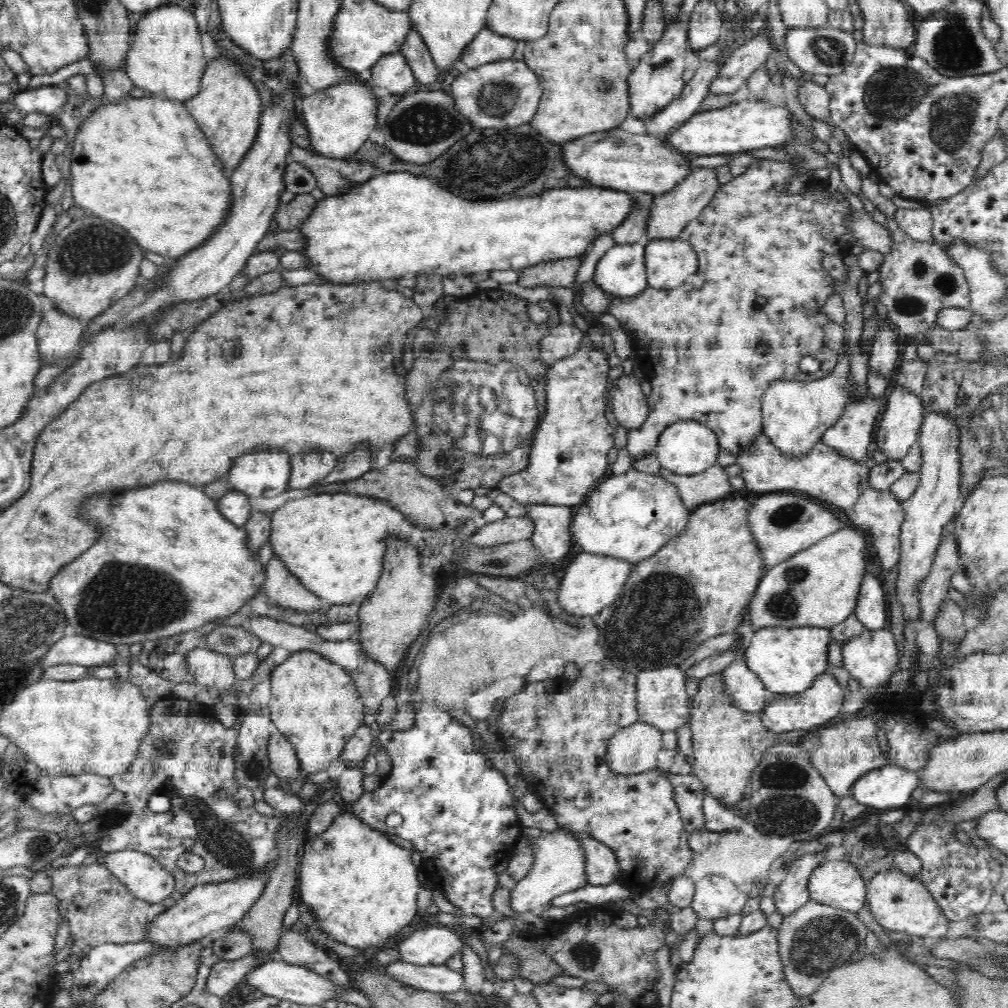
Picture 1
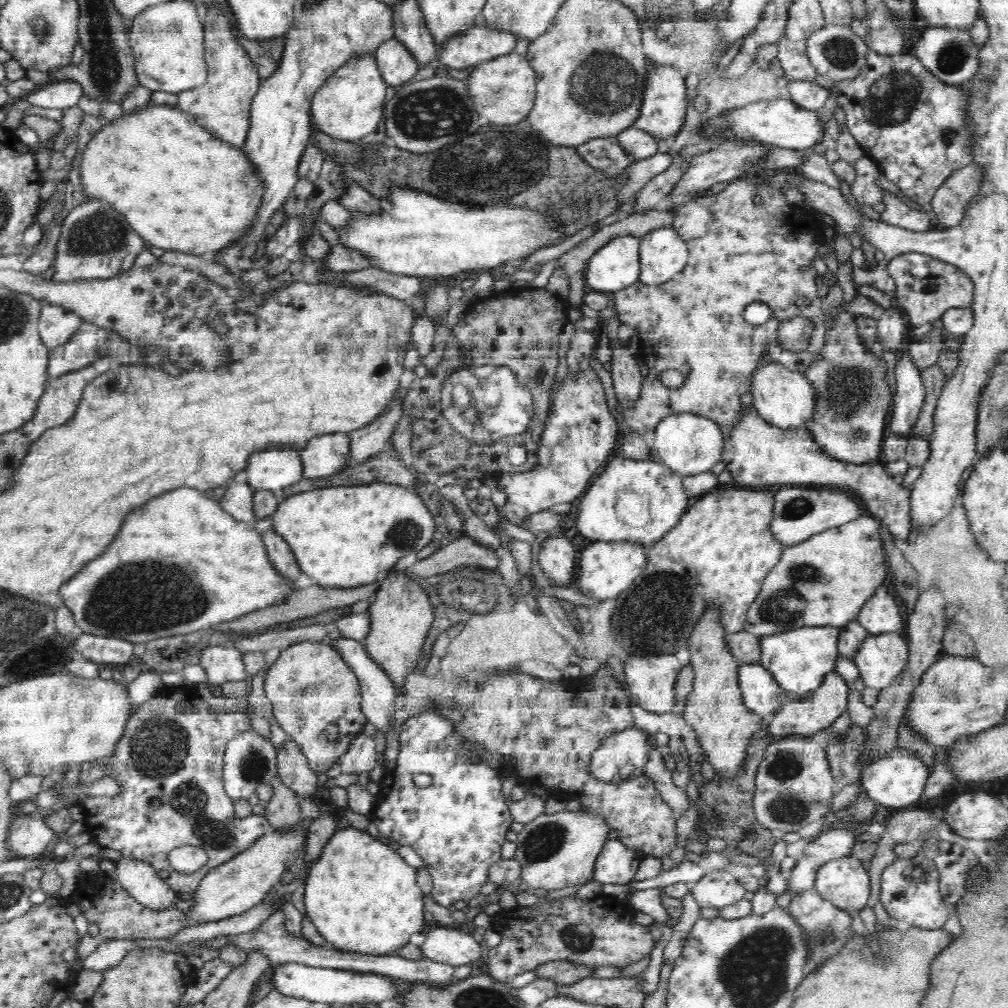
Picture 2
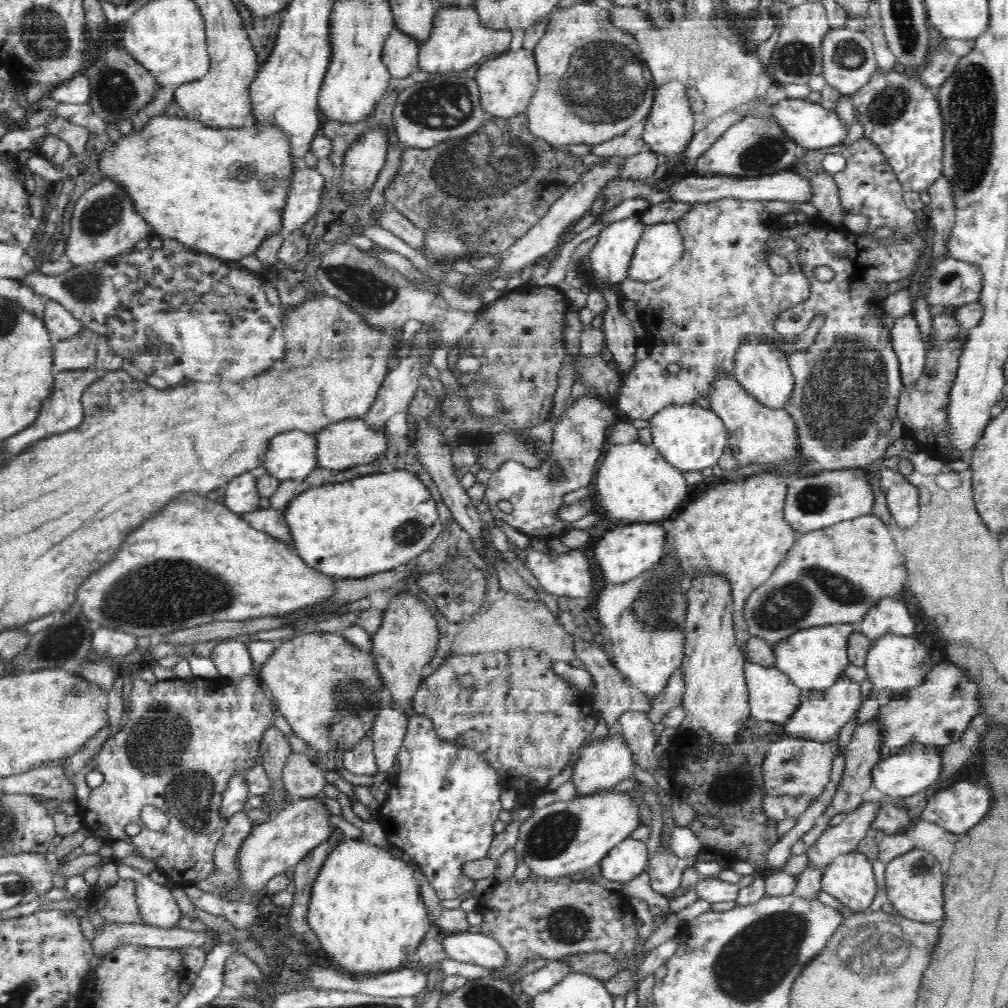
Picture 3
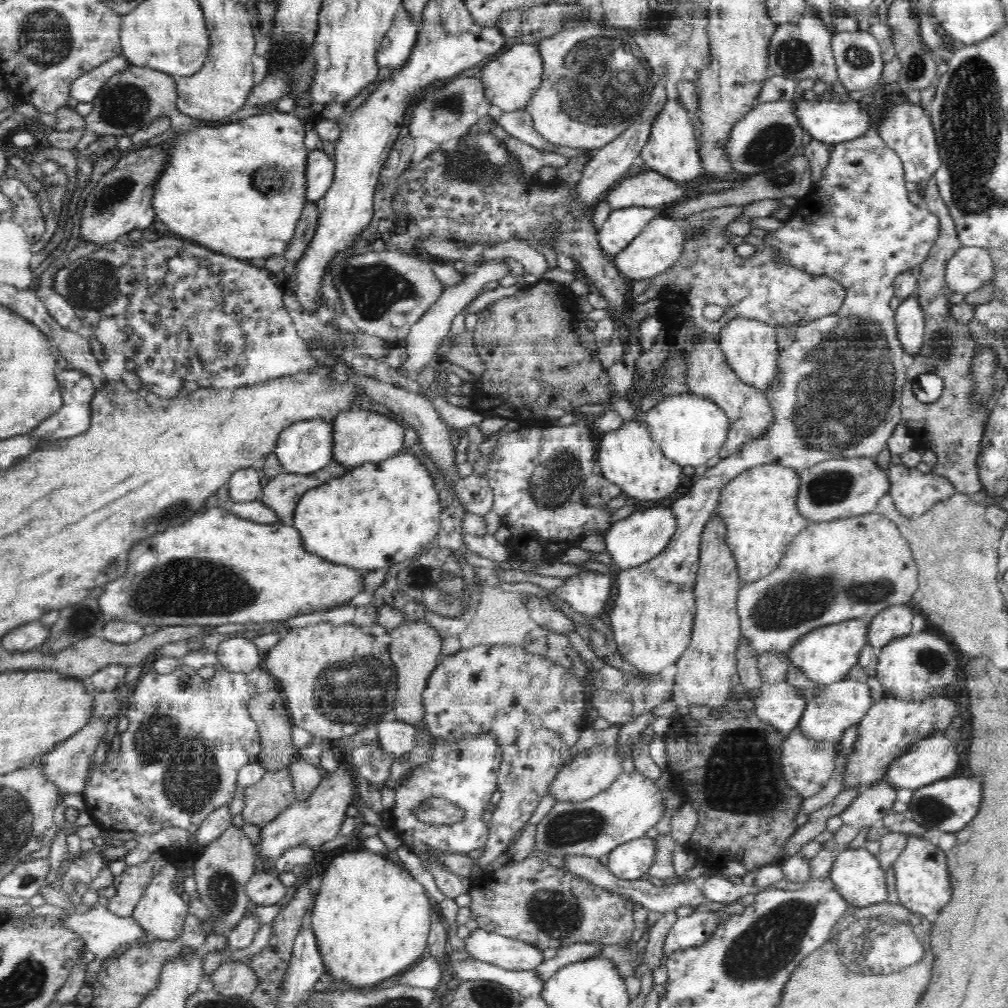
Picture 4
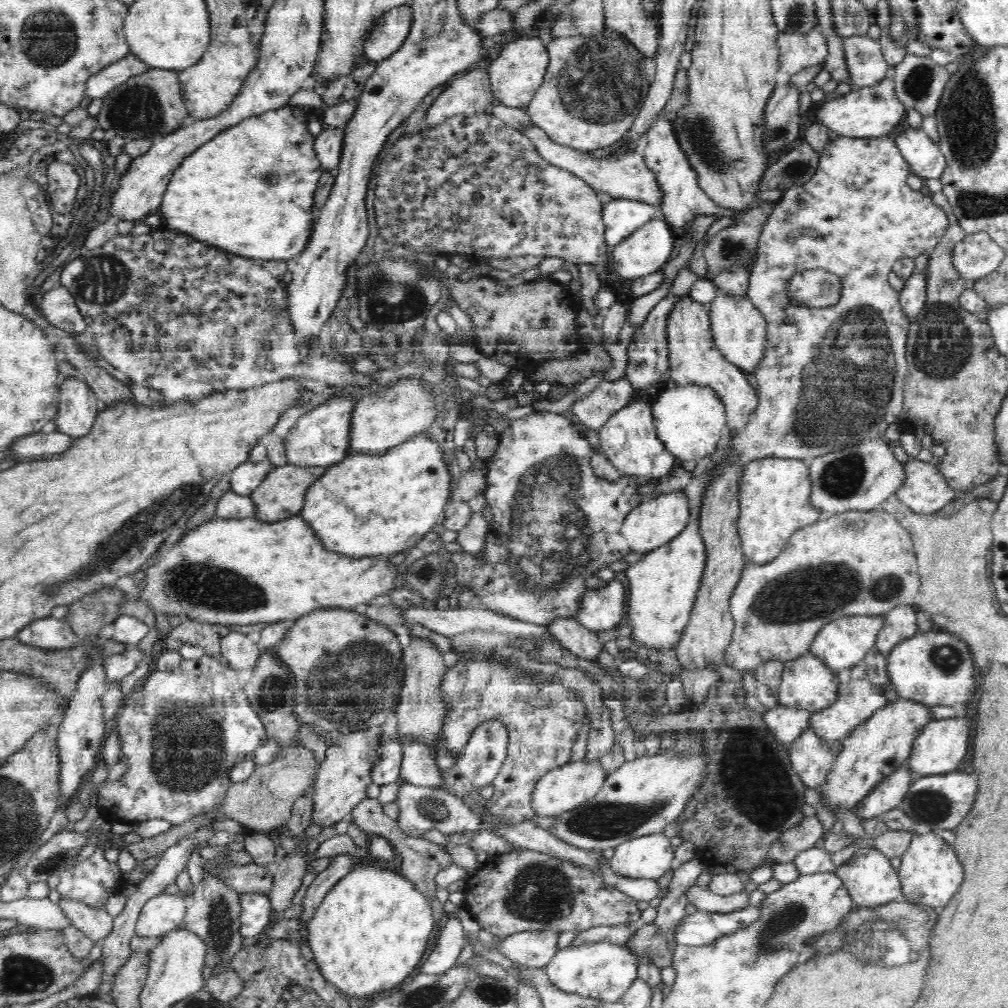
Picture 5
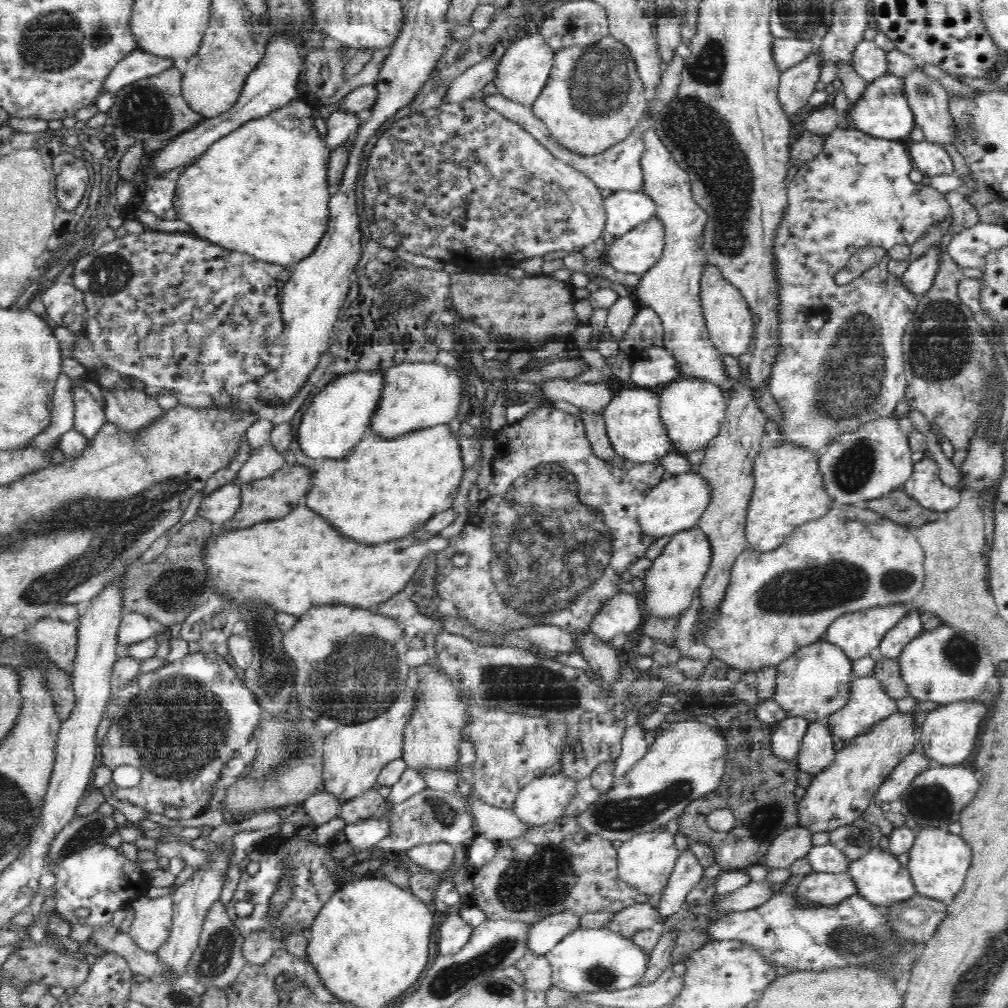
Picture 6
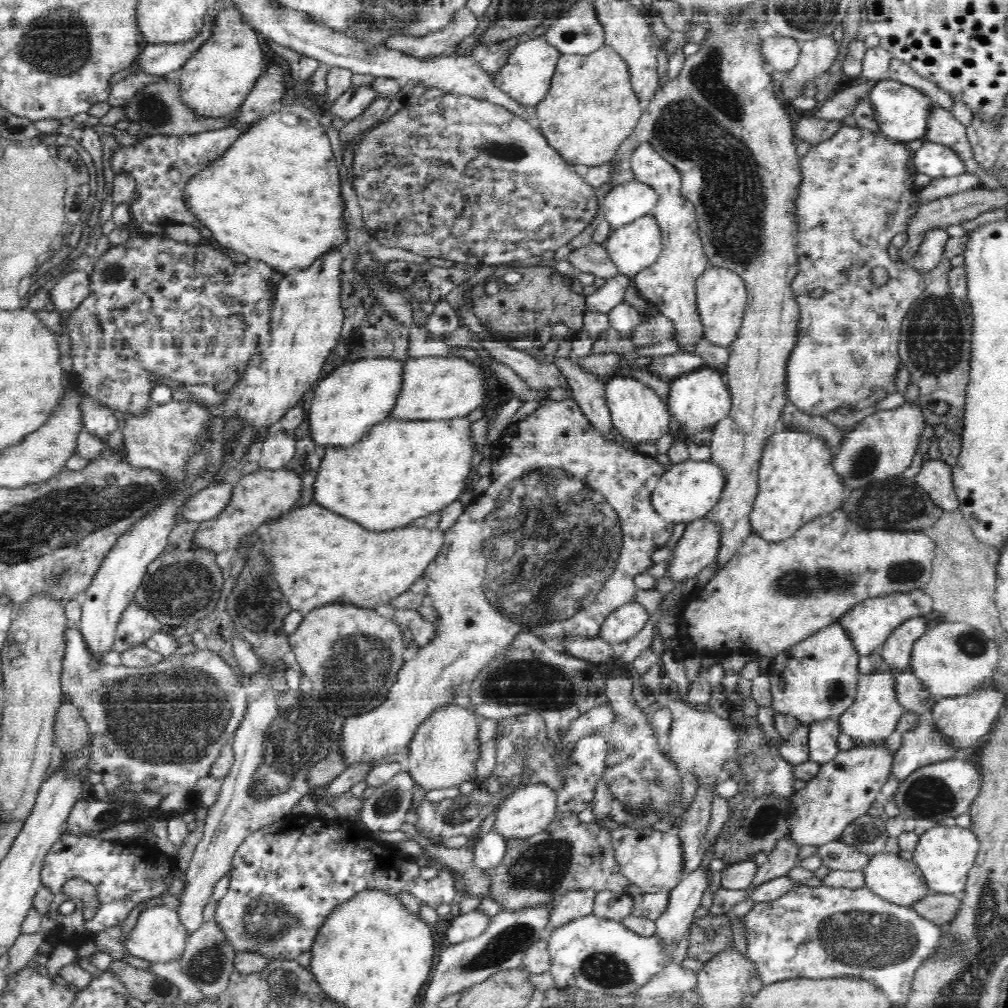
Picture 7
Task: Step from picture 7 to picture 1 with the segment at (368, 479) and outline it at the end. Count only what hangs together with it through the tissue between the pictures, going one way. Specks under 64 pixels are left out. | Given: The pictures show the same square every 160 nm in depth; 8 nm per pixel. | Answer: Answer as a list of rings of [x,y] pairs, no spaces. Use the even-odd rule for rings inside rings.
[[[309,492],[296,500],[285,501],[271,515],[269,542],[275,556],[283,561],[288,572],[300,576],[300,582],[326,605],[352,604],[360,596],[370,596],[383,572],[383,556],[390,538],[408,542],[412,530],[418,527],[414,521],[386,499],[360,496],[359,493]]]

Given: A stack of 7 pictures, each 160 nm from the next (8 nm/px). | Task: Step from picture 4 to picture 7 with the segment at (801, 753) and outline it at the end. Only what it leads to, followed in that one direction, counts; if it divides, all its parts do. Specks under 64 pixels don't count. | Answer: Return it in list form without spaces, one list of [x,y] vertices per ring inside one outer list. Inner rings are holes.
[[[838,718],[814,721],[808,727],[812,761],[825,763],[840,754],[838,737],[841,724]]]

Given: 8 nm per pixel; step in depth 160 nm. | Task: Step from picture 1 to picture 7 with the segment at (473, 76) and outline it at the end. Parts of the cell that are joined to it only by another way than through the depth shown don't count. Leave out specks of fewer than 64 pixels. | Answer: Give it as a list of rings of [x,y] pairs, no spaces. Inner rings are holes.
[[[542,35],[540,38],[518,43],[512,48],[507,63],[493,74],[493,83],[496,88],[508,95],[512,102],[525,107],[535,107],[551,90],[552,79],[562,55],[563,53],[552,46],[545,36],[542,38]]]

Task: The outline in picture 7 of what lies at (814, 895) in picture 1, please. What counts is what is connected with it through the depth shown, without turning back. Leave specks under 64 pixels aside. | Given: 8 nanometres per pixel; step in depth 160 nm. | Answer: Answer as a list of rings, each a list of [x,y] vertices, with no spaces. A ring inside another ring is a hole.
[[[884,852],[877,854],[863,871],[867,875],[865,886],[894,904],[911,907],[920,902],[926,895],[929,895],[928,882],[913,859],[905,860],[898,854]]]

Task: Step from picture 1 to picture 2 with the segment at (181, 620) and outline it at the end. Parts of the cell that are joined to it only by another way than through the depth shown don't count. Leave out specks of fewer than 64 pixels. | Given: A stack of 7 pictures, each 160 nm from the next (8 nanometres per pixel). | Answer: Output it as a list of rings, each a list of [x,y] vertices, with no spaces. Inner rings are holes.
[[[180,488],[160,496],[160,500],[152,500],[148,508],[140,508],[136,516],[130,516],[120,536],[116,536],[116,544],[100,560],[88,564],[80,576],[64,583],[59,593],[74,615],[77,630],[138,644],[200,631],[252,612],[284,606],[308,582],[275,567],[252,522],[236,520],[219,502],[199,490]]]

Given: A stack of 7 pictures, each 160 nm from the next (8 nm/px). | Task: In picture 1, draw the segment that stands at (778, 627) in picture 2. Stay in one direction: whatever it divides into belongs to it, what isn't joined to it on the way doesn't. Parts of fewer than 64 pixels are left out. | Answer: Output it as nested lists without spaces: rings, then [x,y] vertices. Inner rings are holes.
[[[847,524],[844,528],[801,549],[788,560],[773,565],[761,578],[750,604],[754,631],[764,628],[819,627],[830,629],[855,614],[863,576],[866,575],[866,546],[870,533]]]

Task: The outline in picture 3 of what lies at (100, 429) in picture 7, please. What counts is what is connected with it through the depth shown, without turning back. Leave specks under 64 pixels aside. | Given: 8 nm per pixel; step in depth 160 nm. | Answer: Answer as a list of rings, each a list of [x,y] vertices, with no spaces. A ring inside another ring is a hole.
[[[94,367],[88,369],[76,369],[66,371],[55,371],[55,390],[51,394],[50,400],[44,403],[42,409],[40,409],[36,422],[31,424],[32,428],[26,428],[22,432],[11,436],[3,441],[7,452],[12,456],[24,451],[28,445],[35,443],[36,441],[59,435],[68,432],[70,429],[78,428],[84,422],[84,408],[82,406],[83,392],[92,384],[96,382],[98,373]]]

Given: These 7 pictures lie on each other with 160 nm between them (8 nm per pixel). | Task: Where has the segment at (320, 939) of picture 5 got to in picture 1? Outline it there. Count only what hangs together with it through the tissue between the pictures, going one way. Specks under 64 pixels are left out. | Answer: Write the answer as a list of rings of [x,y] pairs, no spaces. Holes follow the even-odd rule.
[[[342,812],[324,832],[312,838],[306,836],[299,858],[300,884],[296,892],[300,893],[301,903],[307,906],[320,931],[349,947],[374,948],[376,951],[388,940],[392,942],[392,938],[410,925],[416,916],[419,910],[417,896],[421,890],[419,865],[416,855],[410,850],[392,843],[381,831],[369,827],[354,815]]]

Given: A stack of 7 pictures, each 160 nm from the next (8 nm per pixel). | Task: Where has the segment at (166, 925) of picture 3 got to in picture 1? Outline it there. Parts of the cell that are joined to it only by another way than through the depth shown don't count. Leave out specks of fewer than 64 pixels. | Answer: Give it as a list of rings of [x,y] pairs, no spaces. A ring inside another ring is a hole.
[[[133,851],[104,854],[104,865],[138,899],[160,903],[175,890],[175,880],[150,855]]]

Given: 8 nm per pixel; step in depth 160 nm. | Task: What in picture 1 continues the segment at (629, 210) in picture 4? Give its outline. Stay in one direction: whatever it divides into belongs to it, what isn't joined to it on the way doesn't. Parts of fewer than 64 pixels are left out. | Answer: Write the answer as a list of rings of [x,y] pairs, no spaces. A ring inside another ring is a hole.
[[[637,242],[616,244],[598,262],[594,283],[616,296],[638,296],[646,288],[645,246]]]

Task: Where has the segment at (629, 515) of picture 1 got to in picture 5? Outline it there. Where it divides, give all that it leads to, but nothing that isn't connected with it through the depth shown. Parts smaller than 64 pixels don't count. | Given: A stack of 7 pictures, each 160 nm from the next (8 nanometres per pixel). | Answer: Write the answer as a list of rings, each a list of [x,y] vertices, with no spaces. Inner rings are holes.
[[[646,400],[629,402],[616,412],[612,412],[604,426],[599,428],[601,450],[609,456],[612,464],[619,468],[620,472],[651,476],[652,480],[660,480],[679,463],[678,458],[667,449],[665,442],[660,440],[653,411],[652,404],[648,404]]]

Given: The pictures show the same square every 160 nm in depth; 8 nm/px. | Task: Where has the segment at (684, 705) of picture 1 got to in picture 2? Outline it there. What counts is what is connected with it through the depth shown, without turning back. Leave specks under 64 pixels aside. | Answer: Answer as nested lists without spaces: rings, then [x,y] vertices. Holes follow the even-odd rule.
[[[629,653],[624,662],[624,677],[627,687],[637,696],[637,702],[650,712],[658,714],[674,709],[674,684],[680,672],[680,660],[674,653],[640,654]]]

